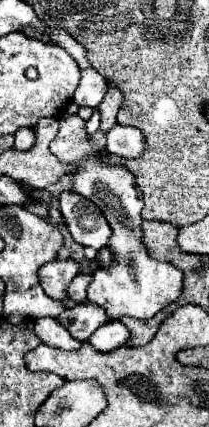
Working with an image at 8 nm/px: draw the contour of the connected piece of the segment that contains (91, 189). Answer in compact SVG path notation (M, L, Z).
M65 115L59 119L59 133L51 141L51 153L61 161L75 165L73 177L73 191L91 199L109 221L113 235L109 239L109 249L115 255L115 265L109 269L97 269L93 273L91 285L87 287L87 299L91 303L101 305L109 319L119 319L123 315L135 319L149 319L175 301L181 295L183 287L183 273L169 263L155 261L147 255L141 239L141 209L143 197L141 189L135 183L135 175L125 165L109 165L103 163L105 157L99 149L91 143L89 133L85 131L85 121L79 115Z

